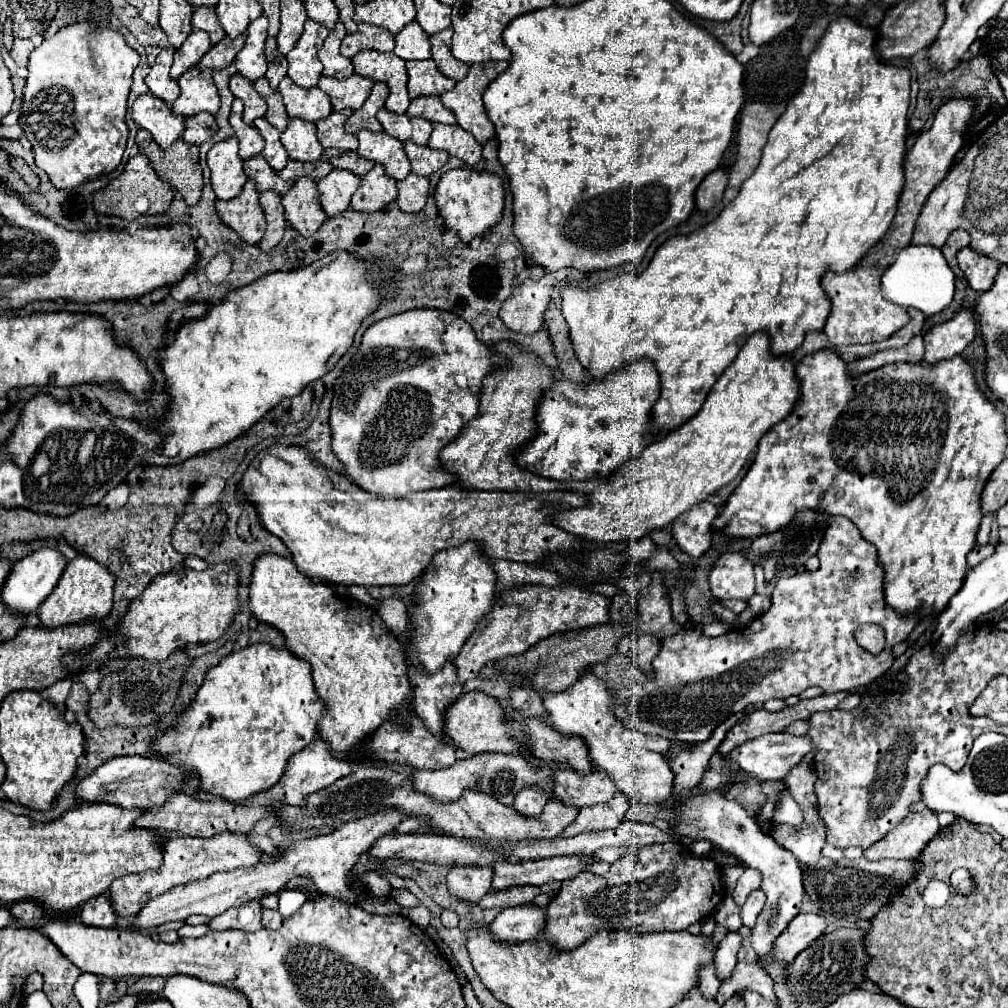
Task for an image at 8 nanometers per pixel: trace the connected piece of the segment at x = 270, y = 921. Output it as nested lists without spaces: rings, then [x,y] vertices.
[[[264,908],[262,924],[264,924],[264,928],[278,930],[278,928],[280,928],[280,924],[282,924],[282,916],[280,916],[280,912],[278,912],[278,910],[268,910],[268,908]]]

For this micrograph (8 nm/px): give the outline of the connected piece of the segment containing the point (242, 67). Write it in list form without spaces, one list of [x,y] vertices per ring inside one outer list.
[[[260,16],[256,18],[246,32],[246,44],[244,48],[236,54],[234,66],[238,68],[238,74],[244,78],[256,82],[266,74],[266,56],[264,56],[264,42],[266,42],[266,28],[268,28],[268,18]]]

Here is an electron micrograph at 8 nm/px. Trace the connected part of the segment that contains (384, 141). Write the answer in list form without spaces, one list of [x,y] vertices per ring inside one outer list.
[[[360,130],[356,134],[360,146],[358,154],[376,164],[382,164],[386,176],[394,180],[404,180],[410,174],[410,162],[402,150],[402,142],[390,138],[386,132],[368,132]]]

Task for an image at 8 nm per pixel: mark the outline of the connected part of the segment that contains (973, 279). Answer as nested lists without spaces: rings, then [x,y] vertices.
[[[970,248],[958,250],[956,256],[958,256],[958,266],[964,272],[968,286],[972,290],[978,290],[978,292],[990,290],[1000,262],[994,262],[982,254],[976,254]]]

